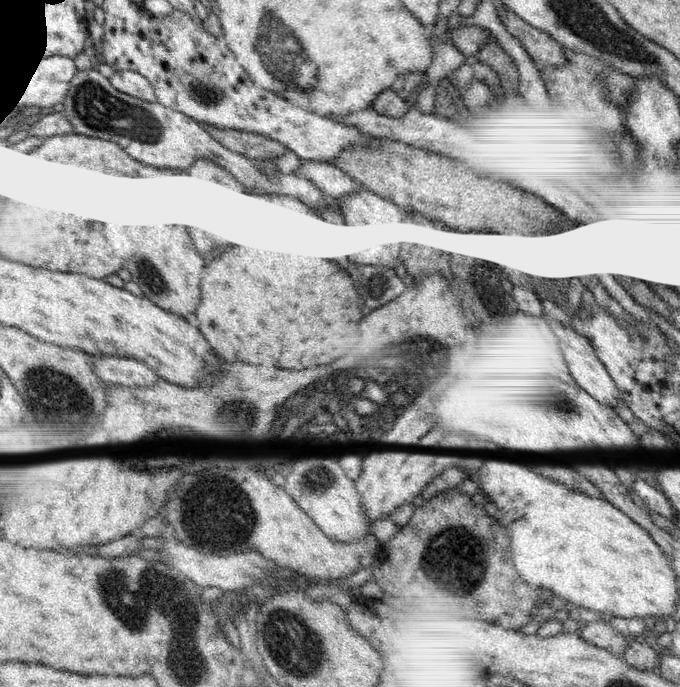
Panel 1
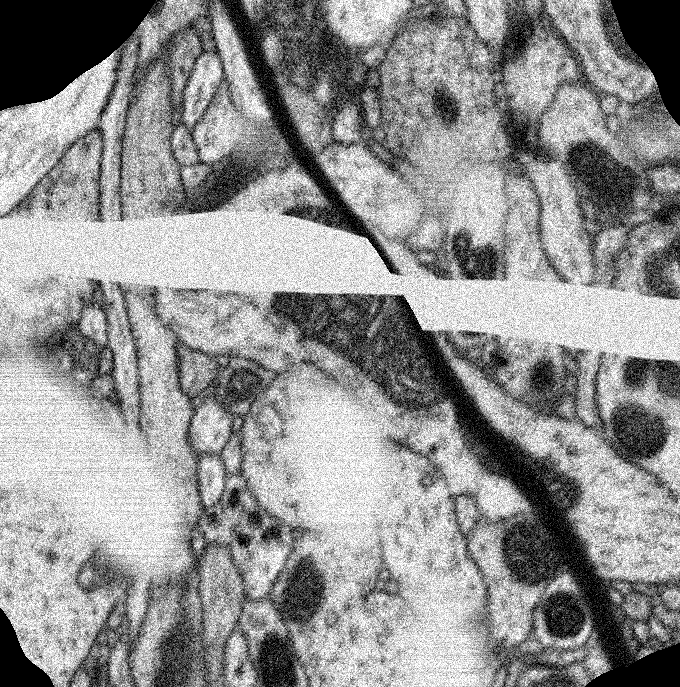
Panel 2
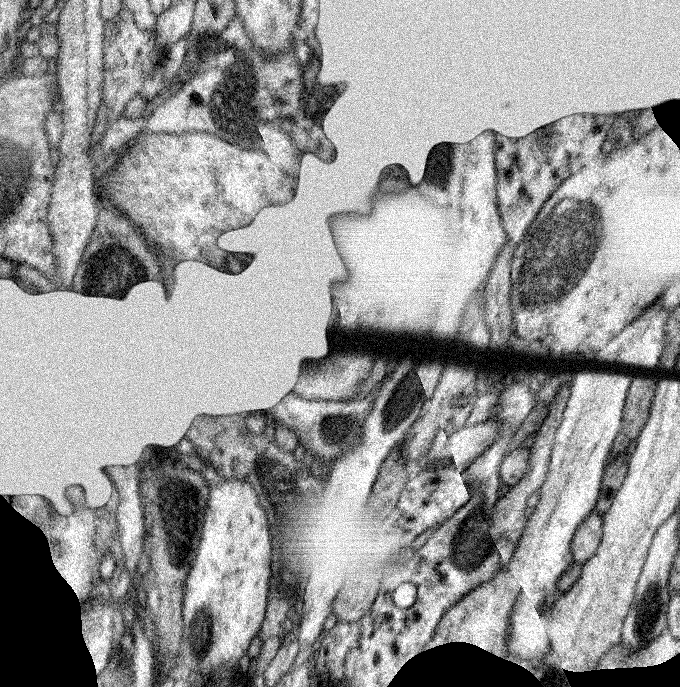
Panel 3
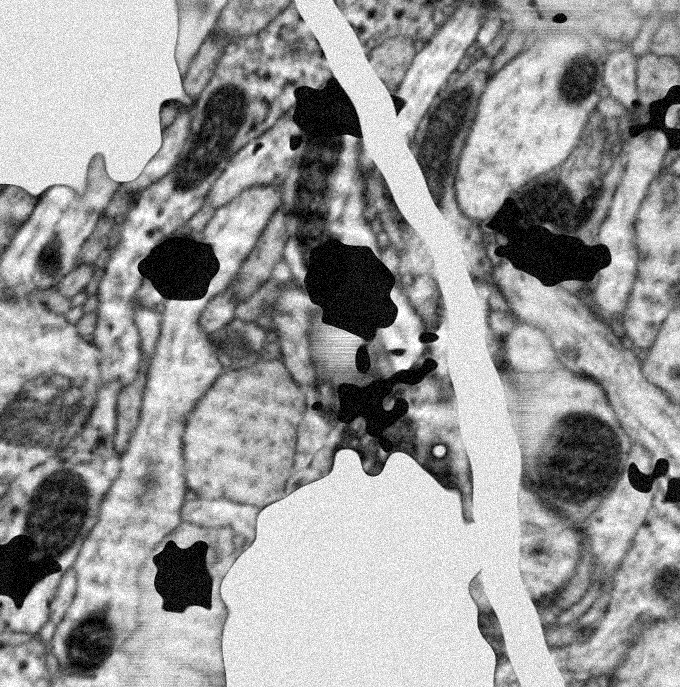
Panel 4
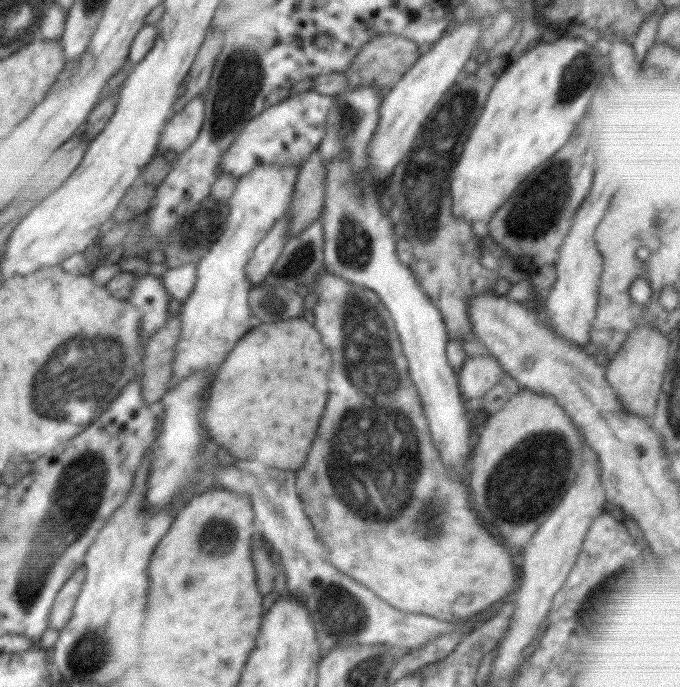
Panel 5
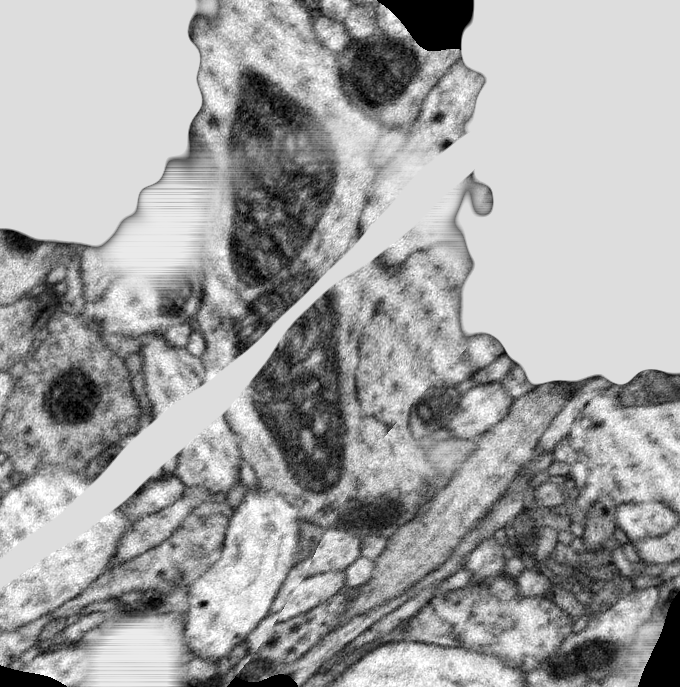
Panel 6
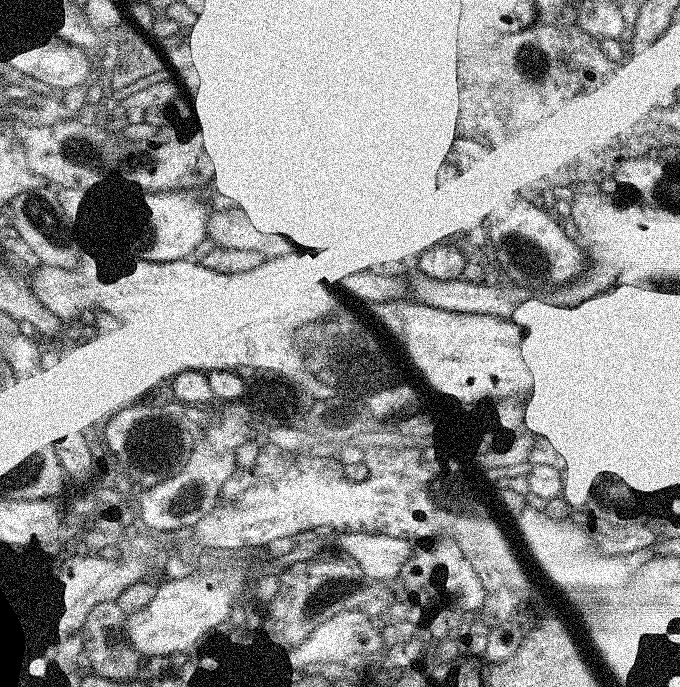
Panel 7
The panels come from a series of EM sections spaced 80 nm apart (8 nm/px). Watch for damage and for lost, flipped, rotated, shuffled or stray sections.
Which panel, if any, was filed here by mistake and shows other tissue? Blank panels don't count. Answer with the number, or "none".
7

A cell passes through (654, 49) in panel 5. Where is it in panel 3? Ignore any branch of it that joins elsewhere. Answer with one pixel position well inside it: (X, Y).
(109, 686)

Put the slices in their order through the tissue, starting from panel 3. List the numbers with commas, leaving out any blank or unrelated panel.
3, 5, 4, 1, 6, 2

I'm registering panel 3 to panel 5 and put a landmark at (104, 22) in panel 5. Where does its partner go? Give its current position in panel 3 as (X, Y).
(638, 559)

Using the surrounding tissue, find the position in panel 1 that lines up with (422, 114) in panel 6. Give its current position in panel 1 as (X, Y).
(93, 351)

